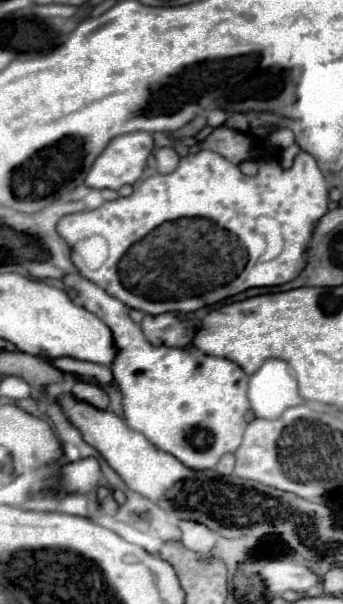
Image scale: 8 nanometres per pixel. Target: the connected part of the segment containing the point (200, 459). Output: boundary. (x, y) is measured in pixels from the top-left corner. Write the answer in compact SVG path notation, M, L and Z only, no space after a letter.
M71 272L69 276L65 276L63 282L69 288L79 292L79 296L85 300L83 306L89 312L93 312L97 318L101 318L113 334L117 354L111 362L111 372L123 396L121 400L123 418L129 428L145 434L153 446L173 454L179 462L183 462L191 470L213 470L223 454L235 452L239 448L245 426L247 426L245 414L249 410L249 400L247 400L247 376L243 374L239 366L235 366L235 362L227 358L207 356L201 352L193 354L181 348L153 346L143 336L141 326L129 318L129 308L123 302L119 302L117 298L111 298L105 290L101 290L93 282L87 282L87 280L83 282L83 278L77 276L77 272Z

